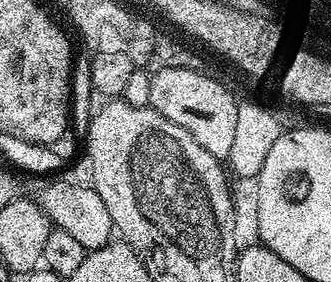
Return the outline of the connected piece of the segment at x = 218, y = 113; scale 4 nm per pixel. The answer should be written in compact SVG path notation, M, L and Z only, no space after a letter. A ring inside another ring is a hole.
M161 68L152 75L149 86L149 105L154 108L157 114L169 118L169 122L177 122L181 130L189 130L209 154L213 154L219 161L227 160L229 150L233 150L233 137L237 127L237 110L240 101L235 100L235 96L219 80L214 80L211 76L206 76L206 71L189 70L188 68Z

